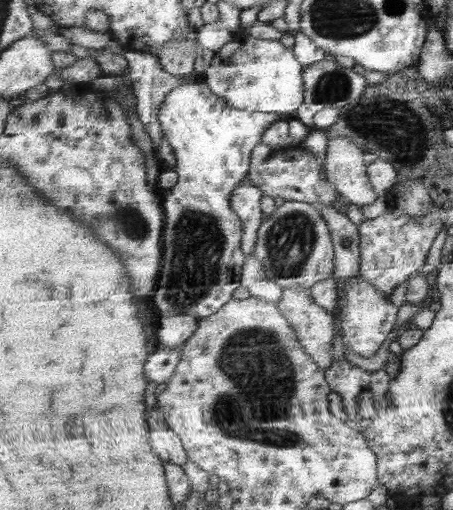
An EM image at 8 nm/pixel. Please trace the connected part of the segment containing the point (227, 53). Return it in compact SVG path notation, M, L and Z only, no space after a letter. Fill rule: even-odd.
M242 34L239 39L227 43L221 51L214 53L202 76L202 80L211 87L211 90L236 110L278 114L289 118L295 116L305 100L304 65L297 59L292 48L285 47L281 40L257 39Z

